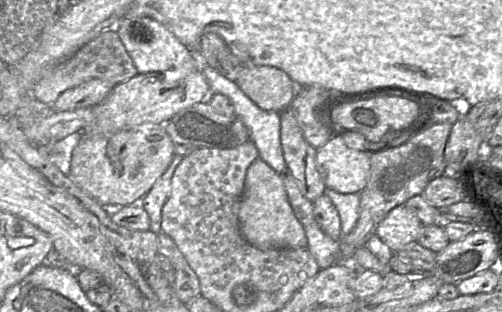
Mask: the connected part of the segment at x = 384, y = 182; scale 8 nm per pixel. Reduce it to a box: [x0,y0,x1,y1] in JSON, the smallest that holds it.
[339,122,451,263]

